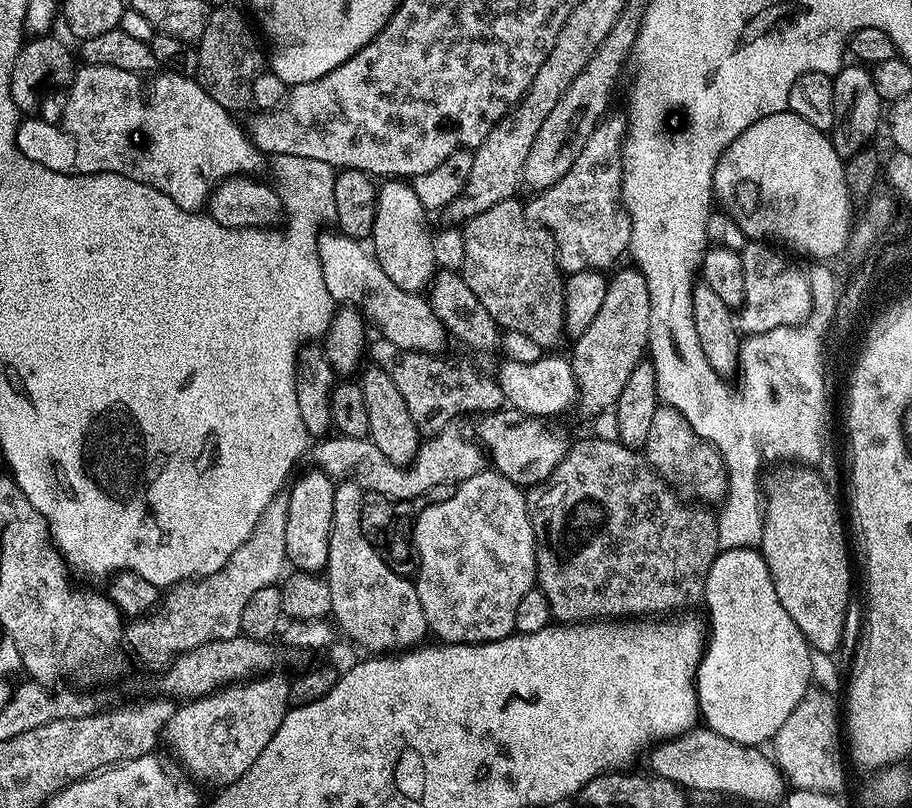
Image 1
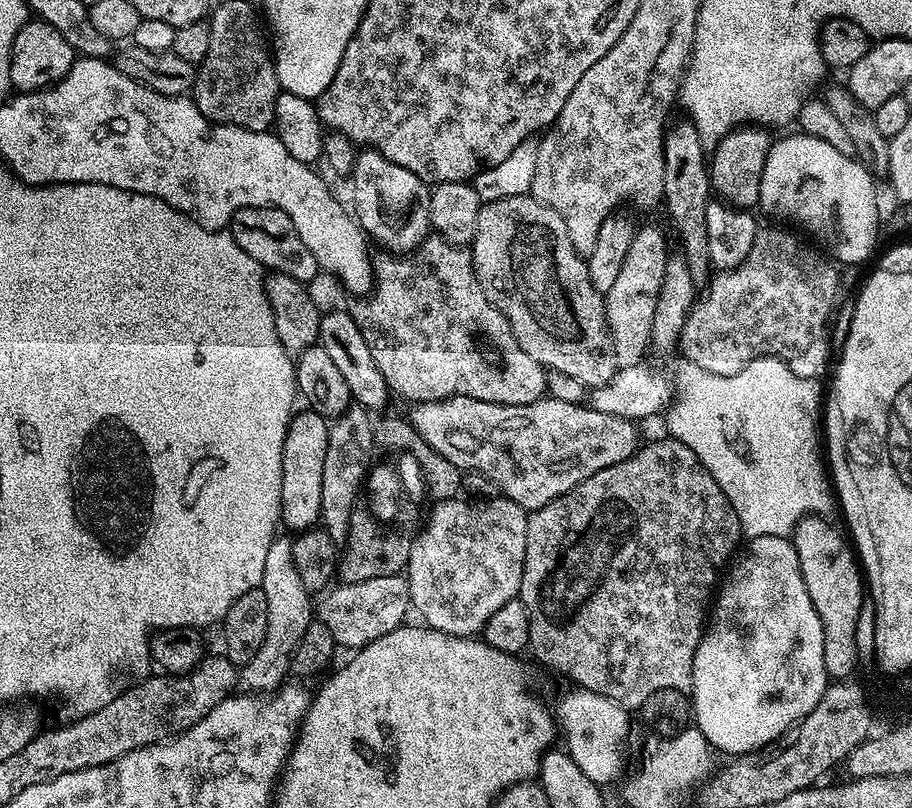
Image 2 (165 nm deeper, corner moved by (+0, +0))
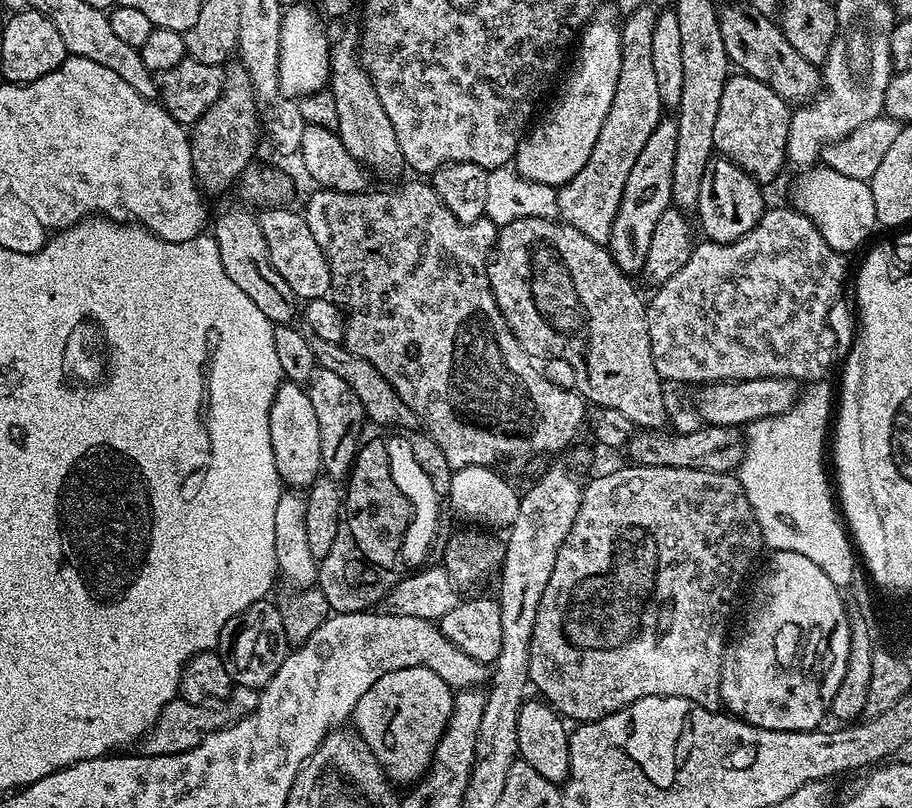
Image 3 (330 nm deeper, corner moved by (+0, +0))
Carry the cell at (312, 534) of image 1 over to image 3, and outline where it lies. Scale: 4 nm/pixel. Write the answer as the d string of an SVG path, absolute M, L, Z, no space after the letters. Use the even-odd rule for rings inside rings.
M282 382L270 406L270 446L274 450L274 466L280 475L281 485L292 490L307 490L322 469L322 442L318 435L318 417L308 397L307 387Z

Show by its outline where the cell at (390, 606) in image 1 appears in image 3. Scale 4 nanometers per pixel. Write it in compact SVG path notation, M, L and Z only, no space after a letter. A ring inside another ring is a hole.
M317 367L306 387L310 402L314 406L314 415L318 417L318 435L322 442L320 466L323 475L333 478L347 477L352 471L356 454L362 445L362 437L366 432L366 417L362 402L358 400L354 390L346 384L345 379L322 367Z

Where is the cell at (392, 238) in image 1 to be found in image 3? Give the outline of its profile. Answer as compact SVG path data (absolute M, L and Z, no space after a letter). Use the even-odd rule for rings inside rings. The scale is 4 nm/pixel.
M355 31L346 33L337 44L335 41L331 45L328 71L334 106L338 110L338 126L334 131L342 146L346 146L346 150L350 150L350 154L373 173L392 172L396 167L401 167L404 159L398 146L398 138L394 138L394 125L390 123L386 109L382 107L382 98L378 98L378 90L374 90L367 70L360 65L358 36Z

